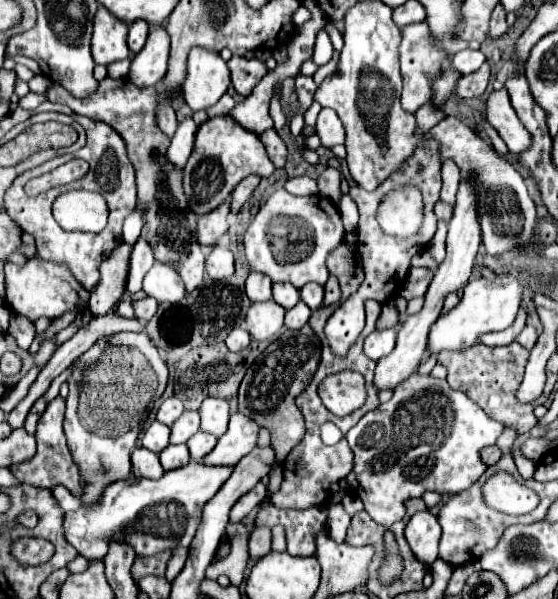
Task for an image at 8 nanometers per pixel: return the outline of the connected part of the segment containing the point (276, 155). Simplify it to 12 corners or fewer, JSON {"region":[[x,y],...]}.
{"region":[[276,130],[260,136],[278,170],[286,162],[286,146]]}

